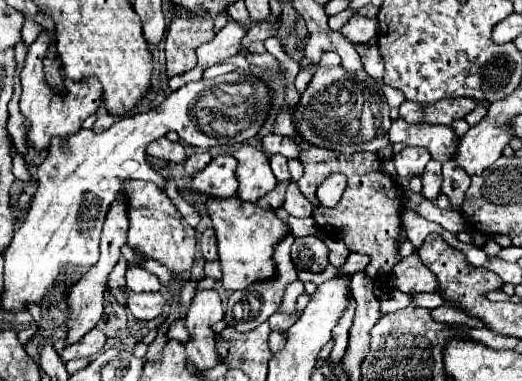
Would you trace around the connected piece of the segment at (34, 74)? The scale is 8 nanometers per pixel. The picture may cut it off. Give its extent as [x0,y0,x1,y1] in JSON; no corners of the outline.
[20,32,102,152]

